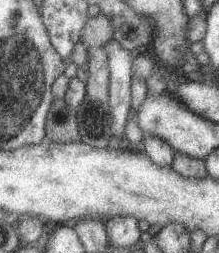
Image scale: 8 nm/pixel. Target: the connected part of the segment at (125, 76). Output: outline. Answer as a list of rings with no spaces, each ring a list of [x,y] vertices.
[[[109,41],[107,49],[110,65],[112,65],[111,112],[115,129],[116,144],[127,145],[123,137],[130,111],[132,111],[132,67],[136,54],[122,45],[121,41]]]

